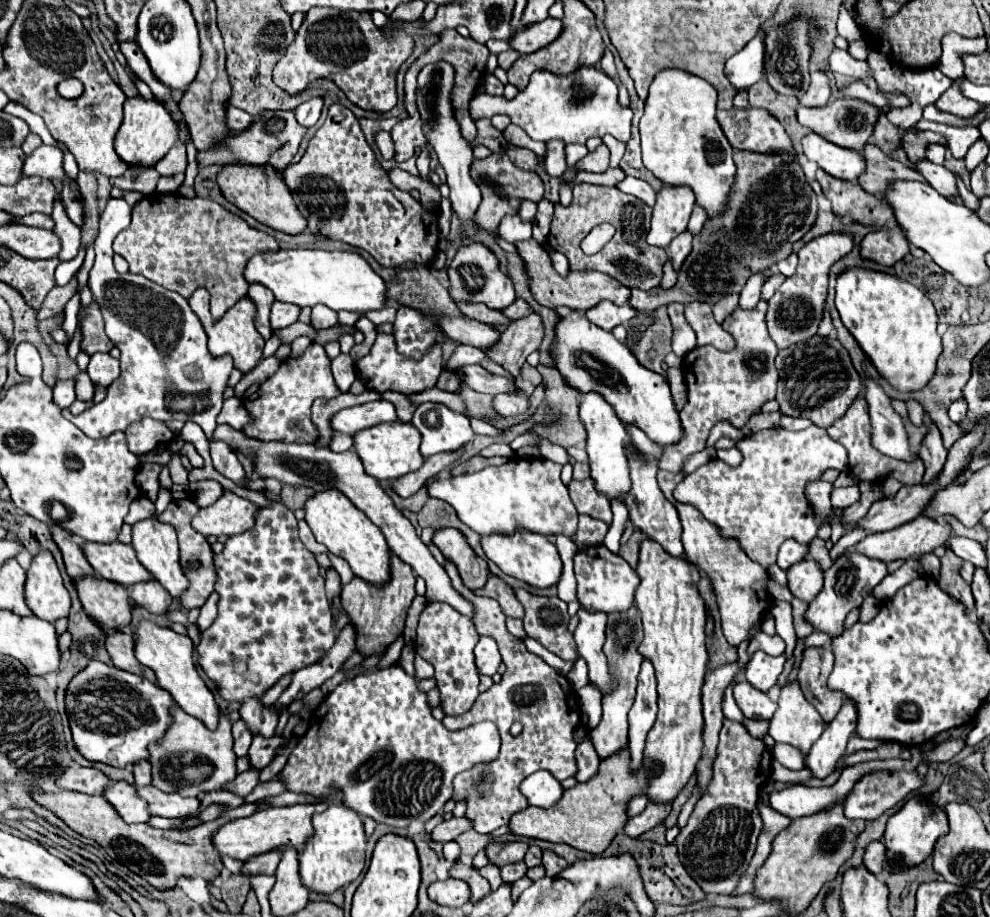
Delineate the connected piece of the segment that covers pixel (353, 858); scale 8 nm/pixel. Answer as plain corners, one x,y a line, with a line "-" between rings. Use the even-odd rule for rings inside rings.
330,803
326,811
316,813
314,833
308,837
308,845
304,845
304,853
300,853
300,877
308,889
318,893
332,893
342,885
354,881
364,869
364,823
354,809
344,807
344,803

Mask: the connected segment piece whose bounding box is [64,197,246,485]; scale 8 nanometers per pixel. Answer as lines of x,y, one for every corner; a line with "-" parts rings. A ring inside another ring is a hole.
118,197
118,199
110,199
106,209
102,211
100,217
100,235
94,243
94,251
96,251
96,263
90,271
88,277
88,285
90,291
94,295
94,301
100,305
104,323
106,323
106,335
110,337
110,341
120,349
120,377
108,387
108,395
104,401
92,405
90,409
86,409
80,415
72,415
68,409
64,409
64,417
68,421
72,421
76,427
80,427
88,437
92,439
100,439
100,437
108,437
114,431
124,431
128,425
144,419
144,417
152,417
158,421
170,421
170,419
180,419
180,421
194,421
198,423
204,433
208,435
210,441
210,455
212,455
212,463
214,469
228,477
234,483
244,483
246,479
246,471
242,467
242,463
238,461
238,457
230,451
228,445
224,445
222,441
212,441
212,431
216,429
216,417
222,409
222,401
224,401
224,389
228,387
228,377
232,371
232,357
212,357
212,353
208,353
208,337
204,333
204,327
200,323
200,319
192,313
188,301
184,297
180,297
176,291
168,291
158,283
152,283
150,279
142,277
142,275
134,275
134,273
124,273
120,275
114,265
112,265
112,241
116,239
116,235
120,231
124,231
130,225
130,205

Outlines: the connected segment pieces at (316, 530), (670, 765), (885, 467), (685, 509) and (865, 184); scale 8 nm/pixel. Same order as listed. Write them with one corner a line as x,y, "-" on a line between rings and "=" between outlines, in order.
338,489
318,491
306,501
304,511
306,511
306,523
312,529
316,541
324,543
330,553
346,559
350,563
354,575
358,575
374,585
382,585
388,581
390,547
388,547
384,535
380,533
380,529
366,517
366,513
360,513
360,509
356,509
356,505
352,505
348,501
348,497
344,497
=
648,541
640,545
638,561
640,585
636,589
636,607
644,623
644,641
640,643
640,653
652,661
658,679
658,717
648,733
644,761
662,763
662,773
652,779
648,795
652,801
674,801
678,791
686,785
688,777
700,761
702,749
702,703
700,689
706,675
708,651
706,651
706,611
704,599
698,591
700,573
684,561
684,557
672,557
662,545
=
858,395
856,401
848,407
848,411
842,417
838,417
834,421
834,425
828,427
826,431
834,441
838,441
846,447
848,467
860,481
878,483
878,481
884,481
888,477
894,477
904,485
914,485
914,483
920,483
922,477
924,477
924,463
918,457
918,449
920,449
920,443
924,439
924,432
927,432
928,428
925,425
916,427
908,417
902,417
902,421
908,429
908,443
912,445
912,453
916,453
916,461
896,461
892,457
882,455
878,449
872,447
872,425
870,425
870,415
868,415
868,409
866,409
866,399
862,395
=
682,473
672,477
658,477
658,485
666,495
666,499
674,503
674,507
680,513
680,521
684,527
682,543
684,543
686,559
698,565
698,569
706,573
714,585
714,591
718,595
720,615
722,615
724,637
728,639
730,645
740,645
748,637
750,627
762,619
762,613
766,611
766,607
768,609
772,607
774,599
770,599
770,593
766,591
766,583
764,583
768,573
762,565
754,563
740,549
740,545
736,545
736,541
724,541
724,537
720,537
720,529
716,529
716,525
712,525
710,521
704,521
704,517
700,517
700,511
694,505
680,505
680,501
674,501
672,491
682,479
684,479
=
866,145
866,149
864,149
862,155
866,157
868,167
866,167
866,171
860,175
858,183
862,185
864,191
868,191
868,193
872,193
872,195
878,195
878,197
884,195
886,189
888,189
892,183
902,181
902,179
904,179
904,181
908,181
908,179
910,179
910,181
914,181
914,179
924,181
924,177
922,177
916,169
902,165
900,161
896,161
896,159
892,159
890,155
882,153
882,151
876,149
874,145

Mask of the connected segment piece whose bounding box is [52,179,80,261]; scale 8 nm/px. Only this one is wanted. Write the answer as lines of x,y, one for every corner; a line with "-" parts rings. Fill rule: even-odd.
52,181
56,189
56,205
52,209
52,221
54,221
54,233
60,237
62,249
60,249
60,259
74,259
78,255
78,247
80,247
80,227
76,223
70,221
66,207
60,199
62,184
60,181

